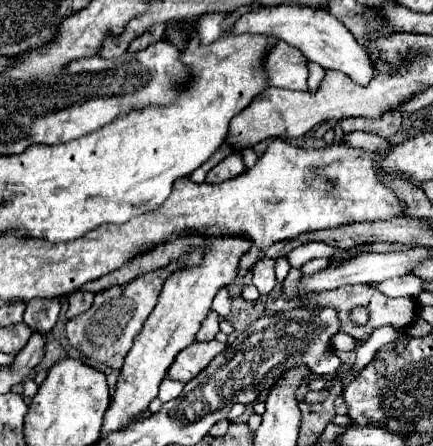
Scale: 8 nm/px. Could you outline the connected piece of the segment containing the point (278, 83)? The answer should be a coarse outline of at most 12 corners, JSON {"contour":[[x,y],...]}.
{"contour":[[284,40],[262,60],[268,84],[306,90],[308,60]]}

